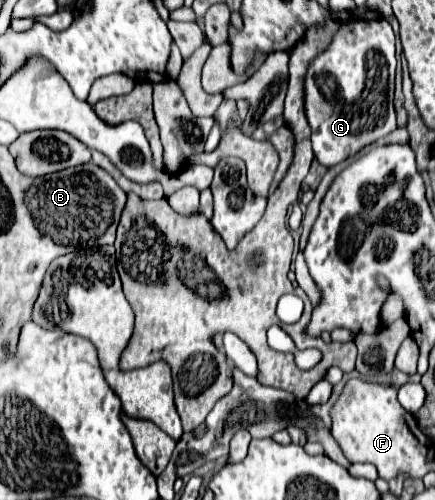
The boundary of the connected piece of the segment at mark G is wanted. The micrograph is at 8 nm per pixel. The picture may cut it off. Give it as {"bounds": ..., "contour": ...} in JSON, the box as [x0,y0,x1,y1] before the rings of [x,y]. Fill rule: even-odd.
{"bounds":[306,19,396,167],"contour":[[[386,19],[342,23],[330,47],[318,55],[306,73],[306,117],[312,127],[316,159],[334,167],[354,157],[366,145],[396,129],[394,115],[394,31]]]}

